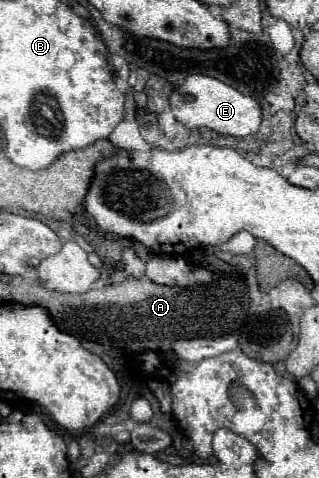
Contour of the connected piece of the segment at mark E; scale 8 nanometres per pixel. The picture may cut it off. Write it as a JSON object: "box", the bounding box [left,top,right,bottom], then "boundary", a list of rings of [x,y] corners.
{"box":[169,74,261,138],"boundary":[[[203,74],[187,76],[185,82],[171,92],[169,104],[171,104],[175,118],[187,130],[209,128],[217,134],[247,138],[247,136],[257,134],[257,130],[261,126],[261,106],[251,96],[245,96],[239,90],[235,90],[233,86],[229,86],[217,78],[211,78],[211,76],[203,76]]]}

